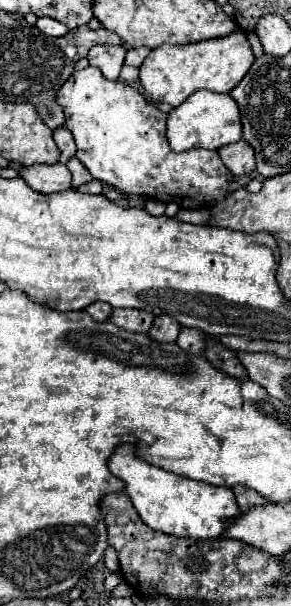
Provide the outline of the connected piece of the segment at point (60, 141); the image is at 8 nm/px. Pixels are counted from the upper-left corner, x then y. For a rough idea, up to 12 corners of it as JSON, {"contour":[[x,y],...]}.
{"contour":[[67,127],[53,129],[61,163],[75,155],[75,141]]}

